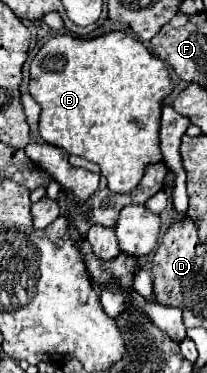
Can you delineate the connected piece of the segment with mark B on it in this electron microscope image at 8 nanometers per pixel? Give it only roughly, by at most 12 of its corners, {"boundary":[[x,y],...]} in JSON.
{"boundary":[[125,32],[31,62],[41,136],[111,192],[163,162],[167,64]]}

